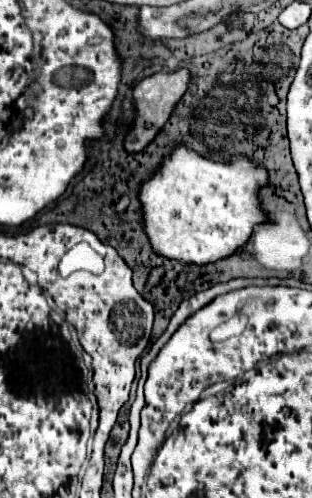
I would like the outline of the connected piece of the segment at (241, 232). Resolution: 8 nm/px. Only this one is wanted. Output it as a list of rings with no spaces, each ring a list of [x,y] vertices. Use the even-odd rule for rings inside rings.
[[[183,142],[175,144],[175,148],[163,158],[157,166],[155,174],[149,180],[143,180],[139,186],[139,202],[143,206],[143,230],[149,238],[149,244],[157,256],[167,260],[177,260],[185,266],[207,266],[217,260],[229,258],[239,252],[251,232],[253,226],[267,222],[265,210],[257,198],[257,192],[269,184],[269,174],[263,164],[255,162],[247,156],[227,156],[225,162],[215,162],[207,156],[197,154],[187,148]]]

